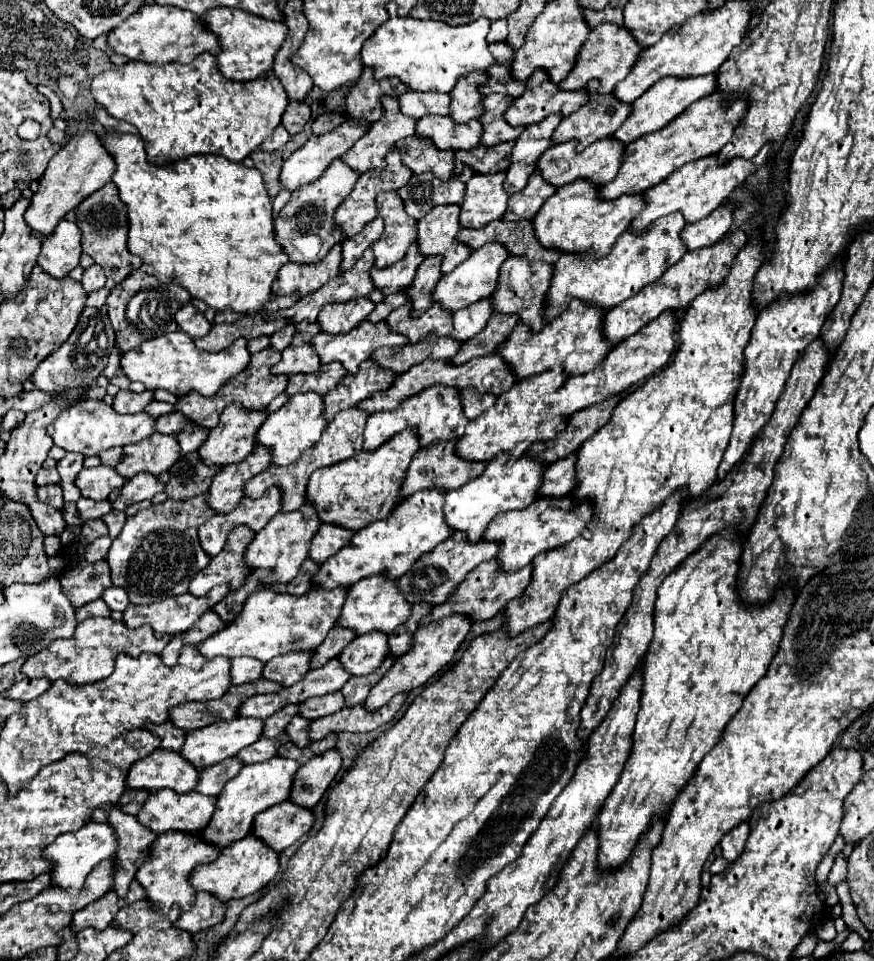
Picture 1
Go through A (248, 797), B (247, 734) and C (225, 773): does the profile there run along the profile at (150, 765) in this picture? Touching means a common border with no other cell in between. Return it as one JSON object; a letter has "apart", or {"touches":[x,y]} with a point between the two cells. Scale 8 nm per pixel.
{"A":"apart","B":{"touches":[188,761]},"C":{"touches":[197,780]}}

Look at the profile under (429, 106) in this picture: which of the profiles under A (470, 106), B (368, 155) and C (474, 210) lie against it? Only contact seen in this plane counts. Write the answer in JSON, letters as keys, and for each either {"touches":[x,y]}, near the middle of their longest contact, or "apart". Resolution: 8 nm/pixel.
{"A":{"touches":[450,103]},"B":{"touches":[404,114]},"C":"apart"}

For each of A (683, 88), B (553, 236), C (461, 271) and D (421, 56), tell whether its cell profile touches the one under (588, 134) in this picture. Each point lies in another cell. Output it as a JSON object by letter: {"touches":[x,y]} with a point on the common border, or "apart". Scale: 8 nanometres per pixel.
{"A":{"touches":[625,119]},"B":"apart","C":"apart","D":"apart"}

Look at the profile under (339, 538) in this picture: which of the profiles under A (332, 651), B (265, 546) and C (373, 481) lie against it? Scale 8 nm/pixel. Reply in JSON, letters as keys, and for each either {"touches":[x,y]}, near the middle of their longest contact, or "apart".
{"A":"apart","B":{"touches":[313,538]},"C":{"touches":[339,525]}}

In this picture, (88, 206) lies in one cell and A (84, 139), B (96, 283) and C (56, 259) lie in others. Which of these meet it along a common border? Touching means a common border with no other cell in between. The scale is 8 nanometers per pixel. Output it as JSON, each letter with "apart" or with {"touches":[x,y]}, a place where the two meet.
{"A":{"touches":[91,193]},"B":{"touches":[102,269]},"C":{"touches":[80,236]}}

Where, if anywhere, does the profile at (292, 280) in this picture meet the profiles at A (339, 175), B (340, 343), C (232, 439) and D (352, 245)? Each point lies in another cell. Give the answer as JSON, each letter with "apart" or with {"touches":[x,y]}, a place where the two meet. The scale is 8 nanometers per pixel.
{"A":{"touches":[316,261]},"B":"apart","C":"apart","D":{"touches":[341,257]}}

